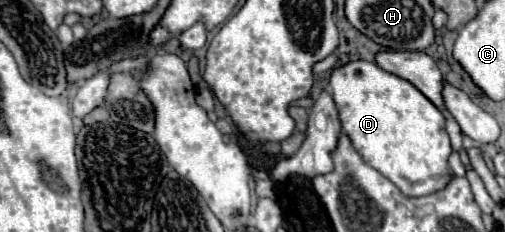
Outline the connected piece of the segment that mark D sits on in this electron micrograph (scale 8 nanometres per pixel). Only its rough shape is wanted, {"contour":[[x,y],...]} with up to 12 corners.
{"contour":[[376,63],[334,69],[354,149],[404,195],[450,183],[446,119]]}

